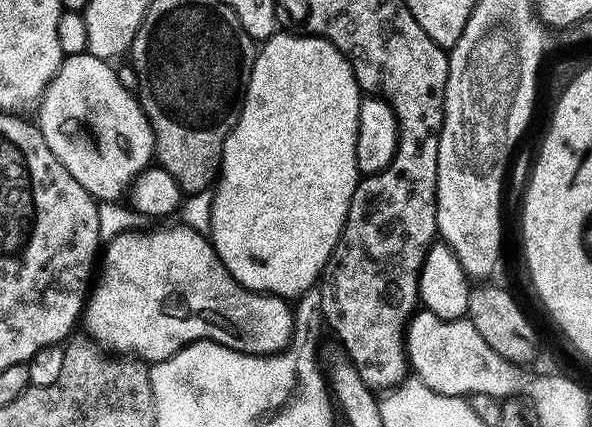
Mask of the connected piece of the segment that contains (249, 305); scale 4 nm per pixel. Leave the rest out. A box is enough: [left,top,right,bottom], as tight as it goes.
[82,224,294,357]

